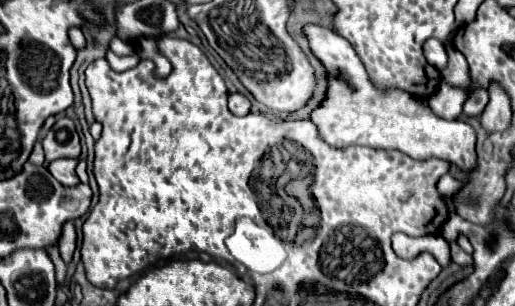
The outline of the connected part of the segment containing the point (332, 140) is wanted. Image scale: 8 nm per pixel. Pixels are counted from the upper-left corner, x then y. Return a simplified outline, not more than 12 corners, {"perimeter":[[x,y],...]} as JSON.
{"perimeter":[[329,28],[303,36],[325,66],[311,120],[331,146],[401,150],[471,170],[475,128],[377,90]]}

